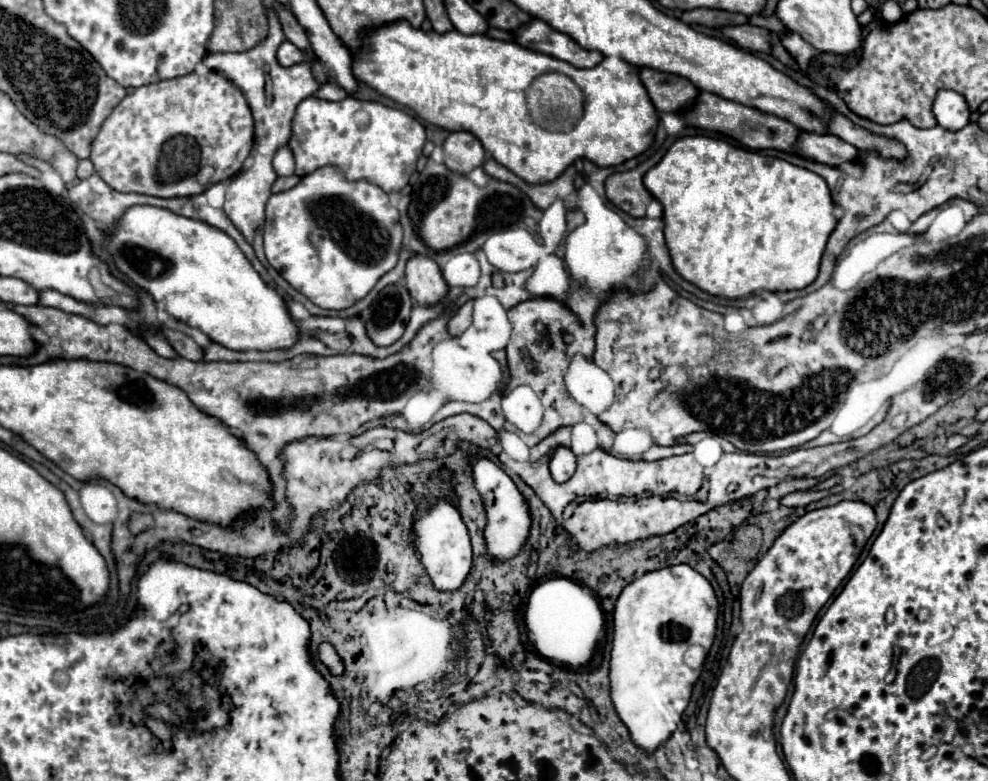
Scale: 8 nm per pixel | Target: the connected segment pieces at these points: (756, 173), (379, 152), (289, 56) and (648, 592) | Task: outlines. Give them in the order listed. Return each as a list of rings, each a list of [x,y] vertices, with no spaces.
[[[682,136],[678,138],[668,152],[662,156],[662,160],[652,166],[646,174],[644,174],[644,186],[646,190],[650,190],[650,194],[662,204],[664,208],[664,236],[666,236],[666,244],[670,248],[670,256],[672,256],[672,264],[676,268],[676,272],[686,278],[688,282],[696,284],[698,288],[706,290],[712,296],[724,296],[724,298],[748,298],[752,296],[756,290],[770,290],[770,292],[784,292],[784,290],[800,290],[804,286],[808,286],[810,282],[816,280],[818,276],[818,266],[820,266],[820,258],[826,246],[828,236],[832,234],[834,226],[836,226],[836,218],[832,214],[832,198],[830,198],[830,190],[828,184],[822,176],[794,166],[786,160],[780,158],[772,158],[772,156],[764,156],[758,152],[752,152],[748,148],[742,146],[734,146],[726,140],[718,140],[718,138],[710,138],[710,136]]]
[[[306,98],[298,104],[292,118],[292,138],[288,148],[296,160],[296,176],[312,174],[322,166],[336,166],[348,180],[366,180],[380,186],[386,194],[400,192],[422,154],[426,142],[424,126],[398,108],[380,102],[344,98],[330,102],[322,98]]]
[[[282,42],[282,46],[278,48],[278,62],[282,66],[292,66],[298,62],[306,62],[306,54],[302,54],[302,50],[298,50],[292,42]]]
[[[676,564],[666,566],[662,570],[646,572],[642,578],[630,582],[616,600],[610,658],[612,702],[620,720],[626,724],[632,742],[648,754],[654,754],[658,746],[662,746],[670,738],[682,718],[682,712],[688,706],[700,670],[692,670],[684,664],[684,652],[692,644],[698,644],[707,651],[711,648],[716,634],[716,616],[718,600],[712,590],[712,584],[688,564]]]

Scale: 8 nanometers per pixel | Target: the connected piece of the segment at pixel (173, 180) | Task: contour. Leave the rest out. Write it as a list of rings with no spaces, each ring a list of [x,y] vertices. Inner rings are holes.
[[[192,72],[182,78],[162,80],[130,92],[104,120],[98,136],[92,142],[90,160],[100,178],[118,192],[138,192],[160,198],[174,198],[202,194],[208,184],[212,186],[238,174],[244,160],[250,156],[252,144],[254,120],[248,102],[238,90],[238,86],[234,86],[226,76],[218,72],[208,72],[206,76],[198,76],[196,72]],[[208,166],[212,174],[204,178],[204,170],[208,170]]]

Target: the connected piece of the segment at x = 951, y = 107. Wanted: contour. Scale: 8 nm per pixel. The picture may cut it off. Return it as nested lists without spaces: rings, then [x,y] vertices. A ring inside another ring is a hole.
[[[940,90],[936,94],[932,114],[944,130],[960,130],[968,124],[970,118],[970,110],[964,96],[954,90]]]

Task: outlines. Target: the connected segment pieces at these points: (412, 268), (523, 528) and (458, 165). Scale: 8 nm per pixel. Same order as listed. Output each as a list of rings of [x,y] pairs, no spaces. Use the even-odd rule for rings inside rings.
[[[414,254],[406,262],[406,288],[420,306],[432,306],[448,292],[448,284],[444,282],[438,264],[424,254]]]
[[[474,458],[472,460],[472,480],[476,490],[480,492],[482,500],[486,502],[486,514],[488,514],[488,526],[486,526],[486,546],[492,556],[500,560],[508,560],[518,554],[518,550],[526,544],[528,532],[530,532],[530,512],[528,504],[518,492],[516,484],[510,480],[510,476],[492,460],[488,458]]]
[[[452,132],[444,142],[444,164],[452,172],[468,174],[476,166],[484,164],[486,152],[478,138],[470,132]]]

